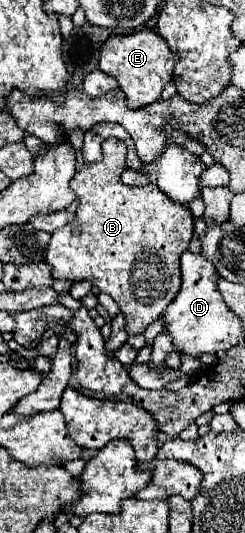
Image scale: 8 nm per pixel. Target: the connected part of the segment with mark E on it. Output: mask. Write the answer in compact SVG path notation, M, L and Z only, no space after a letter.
M138 30L132 34L114 34L100 48L100 70L114 76L120 84L120 90L126 94L126 106L138 110L156 102L162 94L162 88L172 80L172 68L176 64L176 52L166 46L154 30Z

